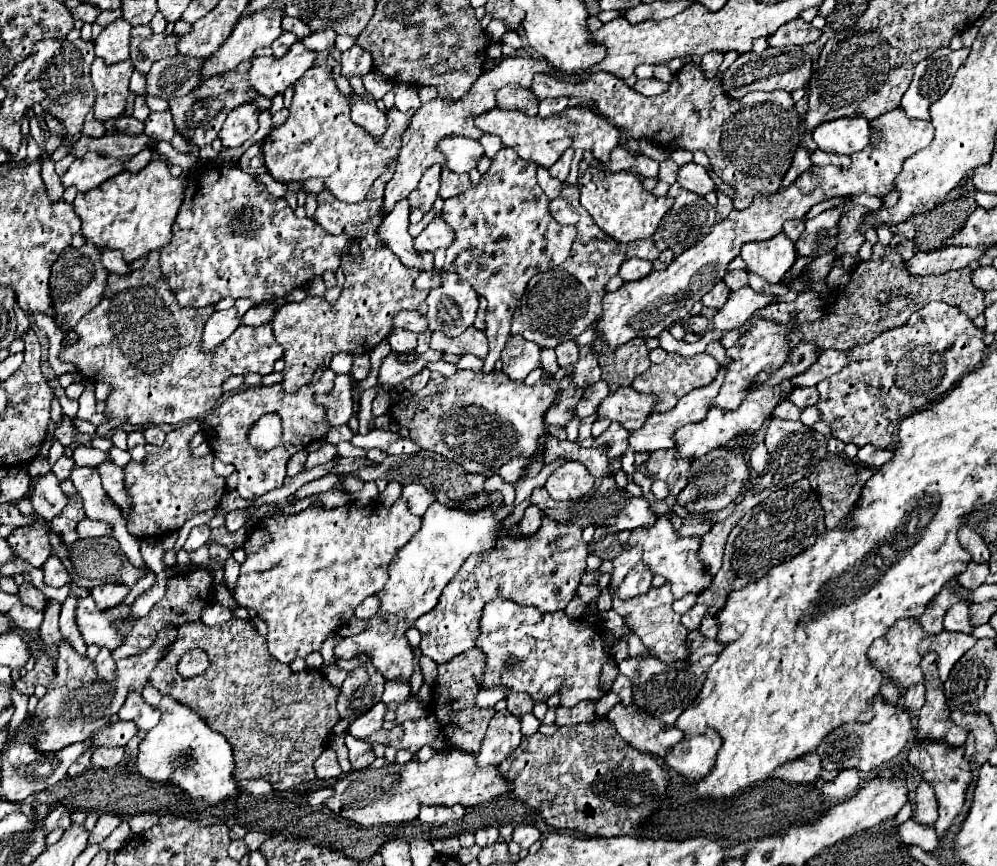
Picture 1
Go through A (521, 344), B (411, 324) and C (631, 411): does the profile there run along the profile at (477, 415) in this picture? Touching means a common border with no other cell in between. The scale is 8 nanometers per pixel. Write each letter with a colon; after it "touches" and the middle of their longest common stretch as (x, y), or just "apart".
A: touches (510, 377)
B: apart
C: apart

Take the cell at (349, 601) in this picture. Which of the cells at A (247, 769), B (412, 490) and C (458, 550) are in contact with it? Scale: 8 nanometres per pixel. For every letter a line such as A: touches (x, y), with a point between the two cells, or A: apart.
A: touches (273, 655)
B: touches (408, 507)
C: touches (396, 553)

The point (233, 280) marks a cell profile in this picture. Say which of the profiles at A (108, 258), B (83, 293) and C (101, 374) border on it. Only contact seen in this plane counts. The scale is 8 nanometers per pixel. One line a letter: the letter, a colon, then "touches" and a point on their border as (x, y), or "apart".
A: apart
B: apart
C: touches (172, 290)

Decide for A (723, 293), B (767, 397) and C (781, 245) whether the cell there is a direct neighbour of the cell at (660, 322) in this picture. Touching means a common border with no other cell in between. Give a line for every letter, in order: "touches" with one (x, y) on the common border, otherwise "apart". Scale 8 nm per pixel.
A: touches (710, 289)
B: apart
C: touches (758, 240)

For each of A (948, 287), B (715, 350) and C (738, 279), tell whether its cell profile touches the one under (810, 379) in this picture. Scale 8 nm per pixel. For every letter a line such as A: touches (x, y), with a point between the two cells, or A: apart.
A: touches (833, 349)
B: apart
C: apart

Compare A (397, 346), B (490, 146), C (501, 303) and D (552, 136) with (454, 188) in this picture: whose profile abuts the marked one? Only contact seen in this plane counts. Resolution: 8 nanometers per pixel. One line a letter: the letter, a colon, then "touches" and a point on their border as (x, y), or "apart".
A: apart
B: apart
C: touches (458, 194)
D: apart

